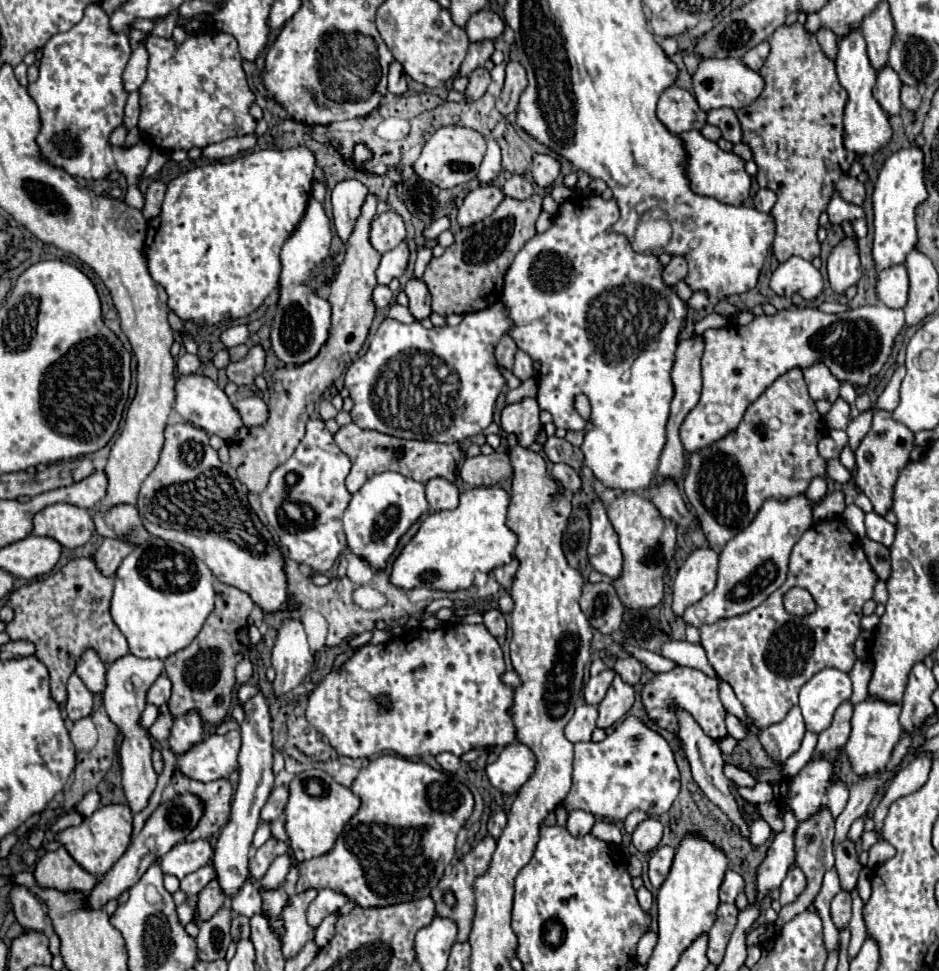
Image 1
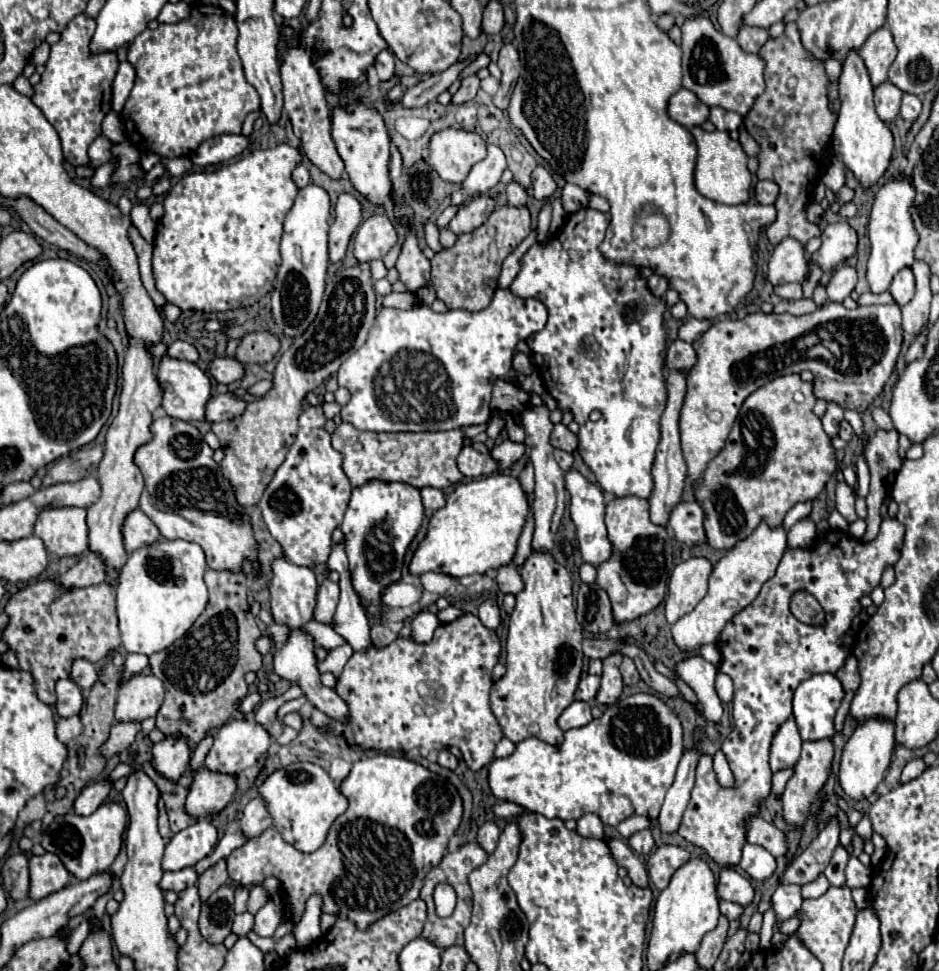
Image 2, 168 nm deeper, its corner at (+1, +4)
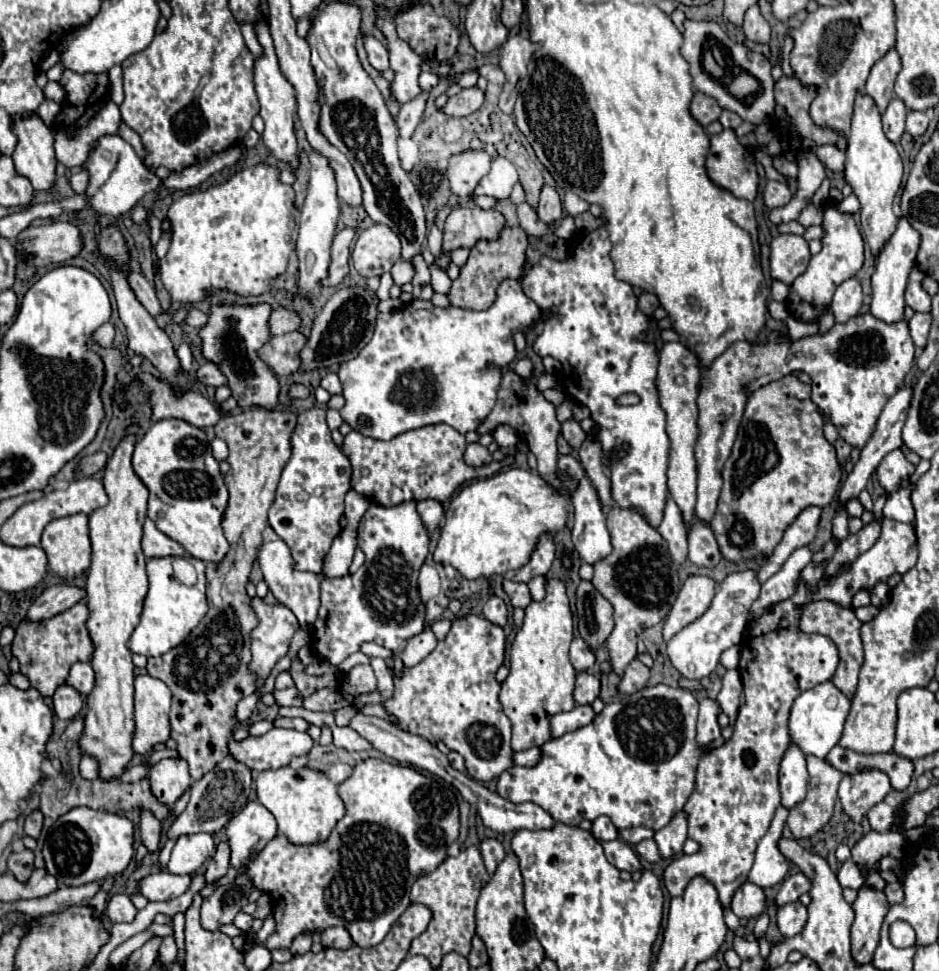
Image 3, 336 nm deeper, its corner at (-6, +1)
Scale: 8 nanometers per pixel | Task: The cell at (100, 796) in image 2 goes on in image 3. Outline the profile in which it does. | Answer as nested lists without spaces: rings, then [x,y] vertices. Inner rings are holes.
[[[137,765],[137,767],[129,767],[121,777],[119,781],[121,783],[135,783],[135,781],[141,781],[143,777],[147,777],[147,769],[143,765]]]

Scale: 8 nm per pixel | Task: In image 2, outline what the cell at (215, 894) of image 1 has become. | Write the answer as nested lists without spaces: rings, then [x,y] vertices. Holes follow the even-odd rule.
[[[218,860],[214,866],[210,866],[200,878],[198,878],[198,890],[202,902],[208,900],[212,892],[216,892],[220,886],[228,882],[228,872],[226,872],[226,860]]]

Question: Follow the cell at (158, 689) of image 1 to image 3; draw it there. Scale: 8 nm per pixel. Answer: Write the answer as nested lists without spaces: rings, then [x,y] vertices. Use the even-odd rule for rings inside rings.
[[[151,675],[135,677],[135,753],[151,753],[155,743],[169,739],[169,707],[171,691]]]

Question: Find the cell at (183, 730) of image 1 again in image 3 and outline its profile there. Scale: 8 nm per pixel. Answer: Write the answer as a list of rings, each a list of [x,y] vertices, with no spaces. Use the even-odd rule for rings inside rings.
[[[179,757],[161,759],[157,765],[153,765],[149,771],[149,781],[153,795],[169,807],[173,807],[183,791],[193,783],[187,761]]]

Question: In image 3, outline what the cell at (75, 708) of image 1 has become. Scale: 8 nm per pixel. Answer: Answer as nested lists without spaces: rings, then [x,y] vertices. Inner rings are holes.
[[[61,685],[53,695],[53,709],[59,719],[73,719],[83,707],[83,699],[71,685]]]

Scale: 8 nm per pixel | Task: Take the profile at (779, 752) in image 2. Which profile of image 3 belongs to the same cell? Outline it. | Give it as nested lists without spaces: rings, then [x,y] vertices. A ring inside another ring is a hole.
[[[791,743],[789,749],[783,755],[781,769],[779,769],[779,785],[781,785],[781,803],[791,809],[795,803],[803,799],[807,793],[807,765],[805,765],[805,753]]]

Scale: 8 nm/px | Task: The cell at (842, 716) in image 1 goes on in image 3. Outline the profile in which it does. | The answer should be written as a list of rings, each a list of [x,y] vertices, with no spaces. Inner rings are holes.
[[[807,755],[809,787],[801,803],[797,803],[787,817],[787,825],[795,839],[815,835],[833,815],[837,799],[837,787],[843,777],[839,769],[829,765],[825,759]]]

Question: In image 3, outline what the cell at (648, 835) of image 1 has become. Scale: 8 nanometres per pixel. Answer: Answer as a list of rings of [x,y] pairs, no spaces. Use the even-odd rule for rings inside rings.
[[[645,839],[645,841],[641,841],[635,849],[637,849],[637,853],[639,853],[645,861],[649,861],[649,863],[659,861],[659,849],[657,849],[657,843],[655,843],[653,839]]]

